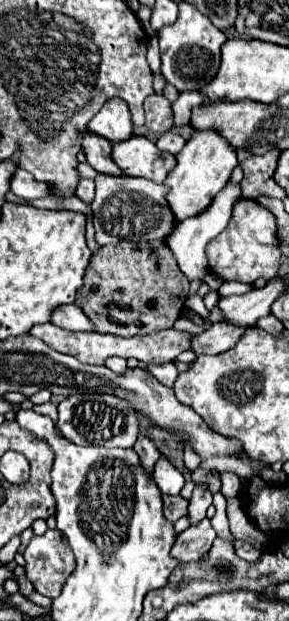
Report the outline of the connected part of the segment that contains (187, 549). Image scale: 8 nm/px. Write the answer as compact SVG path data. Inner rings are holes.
M205 517L201 523L179 533L177 543L173 545L173 557L183 563L197 561L201 557L201 553L211 549L213 539L215 539L215 531L213 531L209 519Z

